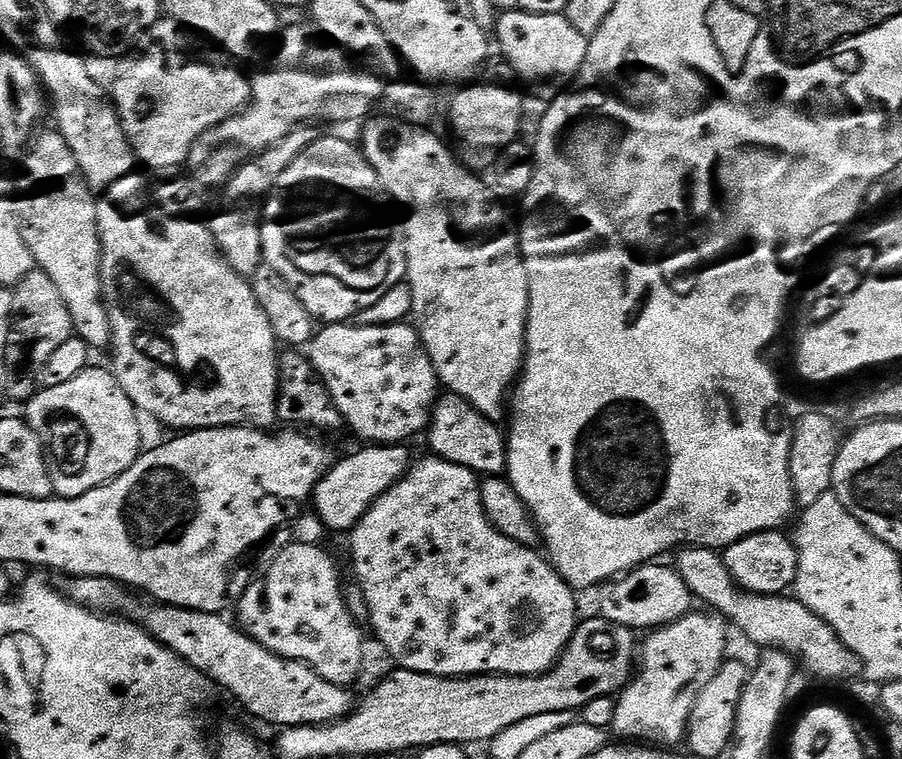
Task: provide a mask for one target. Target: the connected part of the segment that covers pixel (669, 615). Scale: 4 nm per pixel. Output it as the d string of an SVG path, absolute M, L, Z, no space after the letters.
M664 562L641 564L640 567L607 581L599 592L599 615L618 626L626 626L633 630L662 628L665 624L673 624L675 620L680 620L694 608L694 597L690 586L682 582L682 574L678 574L675 567L668 565L667 568Z

